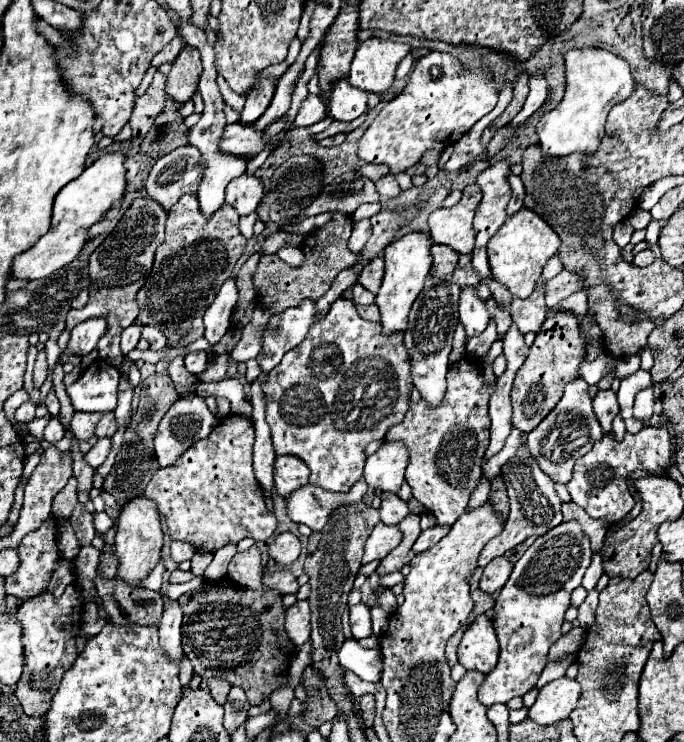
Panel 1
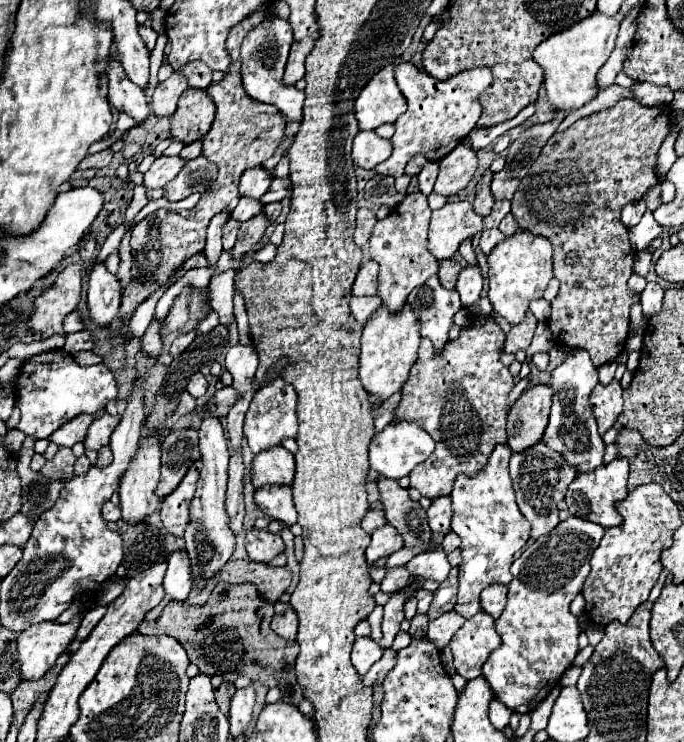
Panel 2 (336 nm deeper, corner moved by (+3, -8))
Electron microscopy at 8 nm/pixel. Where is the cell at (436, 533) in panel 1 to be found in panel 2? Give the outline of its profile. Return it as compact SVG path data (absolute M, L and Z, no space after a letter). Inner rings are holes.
M449 496L431 502L431 506L427 510L427 520L429 520L429 528L433 534L447 534L451 530L451 500L449 500Z

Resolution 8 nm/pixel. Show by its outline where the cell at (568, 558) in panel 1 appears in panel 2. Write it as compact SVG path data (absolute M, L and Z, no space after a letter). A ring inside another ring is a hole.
M569 516L567 520L559 522L559 526L553 532L549 532L549 536L541 536L531 546L527 546L527 550L513 562L511 566L513 580L509 584L507 606L503 614L495 620L495 628L503 644L495 652L491 652L491 656L481 668L481 674L489 682L495 698L503 702L509 710L517 714L531 712L559 684L563 672L571 666L575 654L579 652L577 646L579 624L577 618L569 612L569 604L581 592L581 586L589 574L591 556L599 546L603 532L605 532L603 526L585 522L583 518L577 516Z

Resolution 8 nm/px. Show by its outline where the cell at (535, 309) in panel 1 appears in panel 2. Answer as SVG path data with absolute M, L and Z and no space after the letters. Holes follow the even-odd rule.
M531 312L527 314L527 318L521 324L511 326L511 330L509 330L507 338L505 338L505 352L513 354L517 350L527 350L529 344L531 344L535 326L537 326L537 318Z

